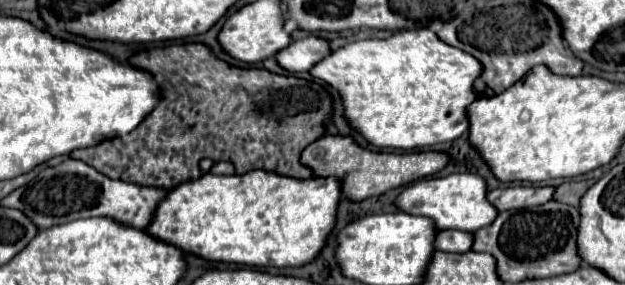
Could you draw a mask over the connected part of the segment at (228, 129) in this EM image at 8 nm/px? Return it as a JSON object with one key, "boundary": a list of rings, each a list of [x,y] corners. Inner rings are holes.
{"boundary":[[[172,44],[164,48],[142,50],[128,58],[128,64],[152,74],[158,80],[158,106],[144,122],[126,138],[104,140],[96,146],[70,152],[70,158],[82,160],[112,180],[136,182],[138,186],[154,186],[170,190],[186,180],[198,178],[198,162],[212,158],[226,160],[236,166],[238,174],[266,170],[288,178],[310,178],[312,172],[300,164],[300,152],[324,134],[322,122],[330,116],[332,100],[316,82],[306,82],[296,76],[278,76],[266,70],[244,70],[228,66],[212,56],[204,44]]]}

